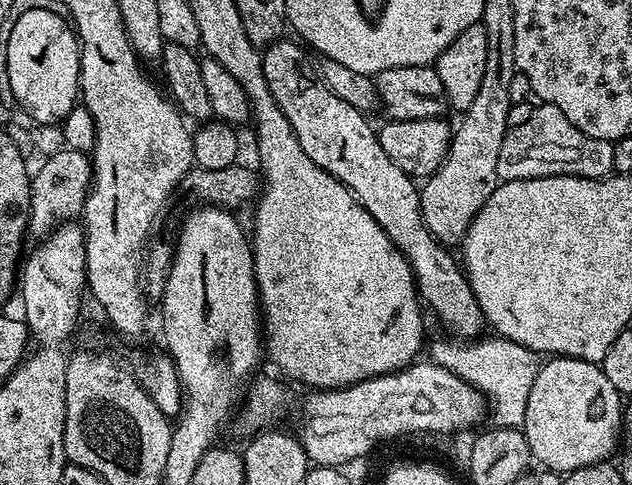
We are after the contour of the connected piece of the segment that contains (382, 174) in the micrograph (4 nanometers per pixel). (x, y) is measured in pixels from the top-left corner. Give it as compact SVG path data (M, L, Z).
M281 38L263 49L262 70L266 86L270 86L274 102L286 114L286 122L290 122L302 150L306 150L306 158L351 188L356 201L382 226L397 250L408 257L419 295L432 303L441 322L452 331L449 333L464 342L483 337L485 316L457 257L455 260L448 253L451 251L430 234L420 213L417 181L386 158L377 129L368 125L369 117L350 106L350 102L342 102L321 80L317 65L311 64L304 53L305 45L288 39Z

